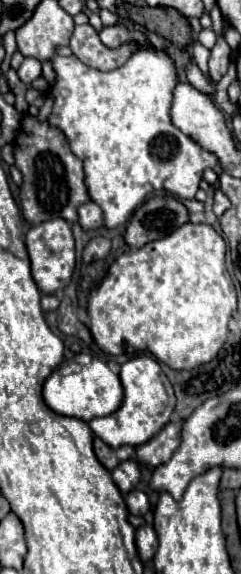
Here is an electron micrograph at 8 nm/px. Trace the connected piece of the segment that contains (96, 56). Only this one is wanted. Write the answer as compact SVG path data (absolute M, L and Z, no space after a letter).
M76 25L76 31L70 41L72 53L88 67L94 67L100 71L112 71L116 67L122 67L128 61L128 57L140 47L142 47L140 43L132 41L110 49L100 41L92 25Z

